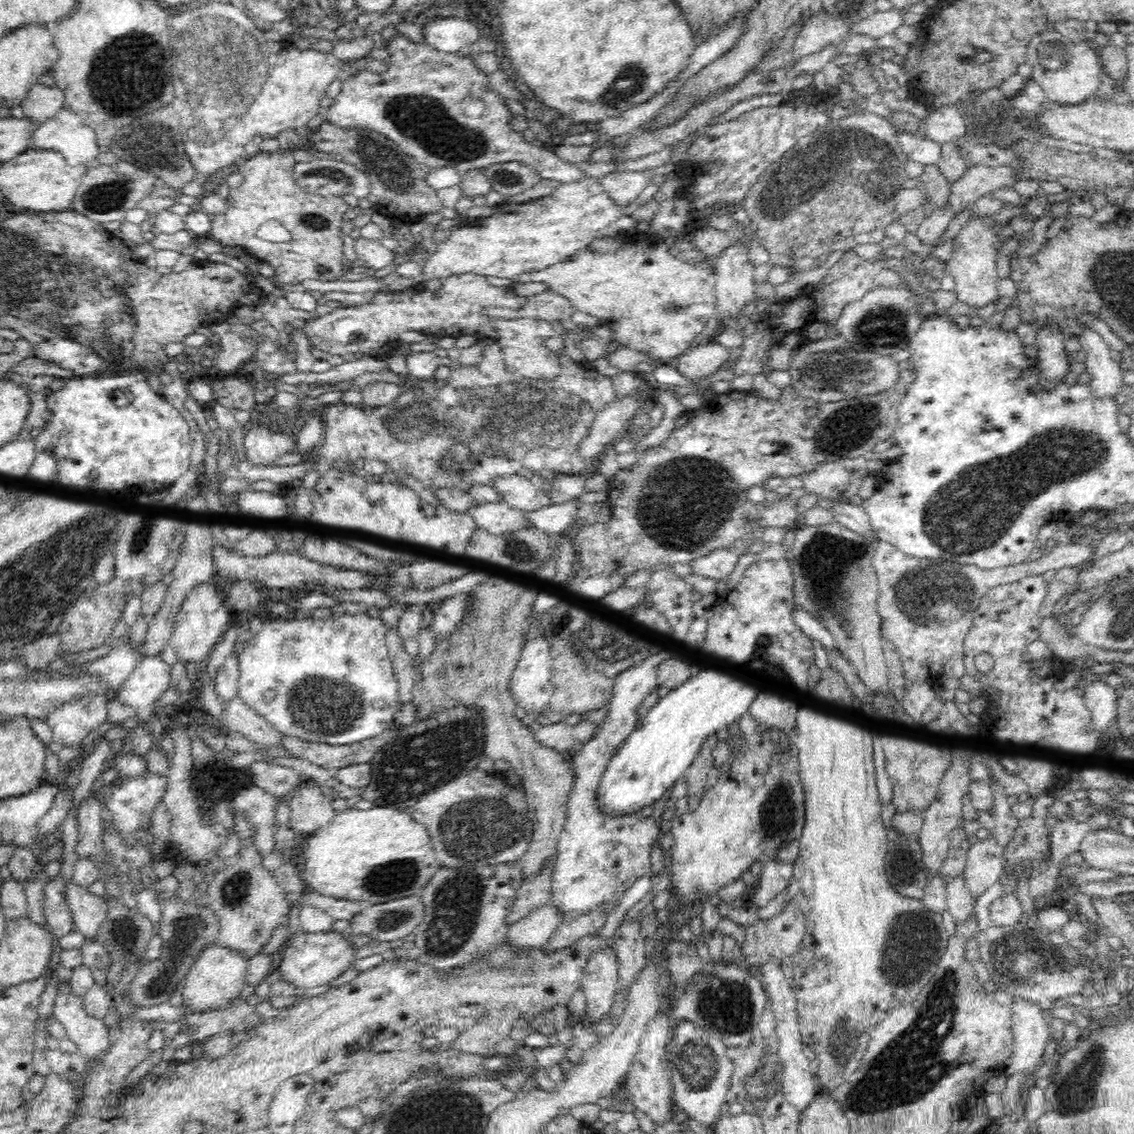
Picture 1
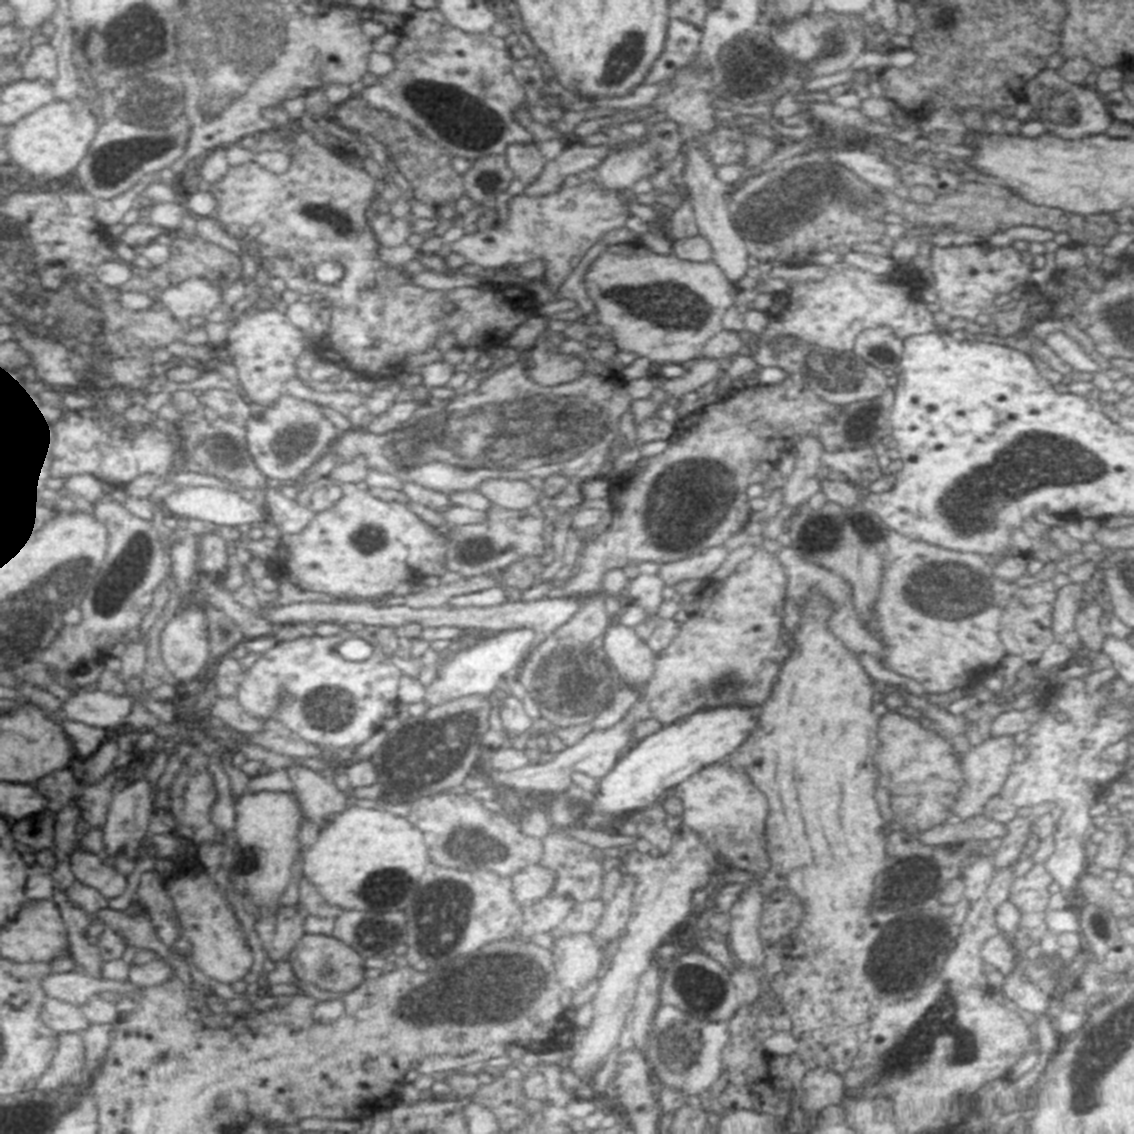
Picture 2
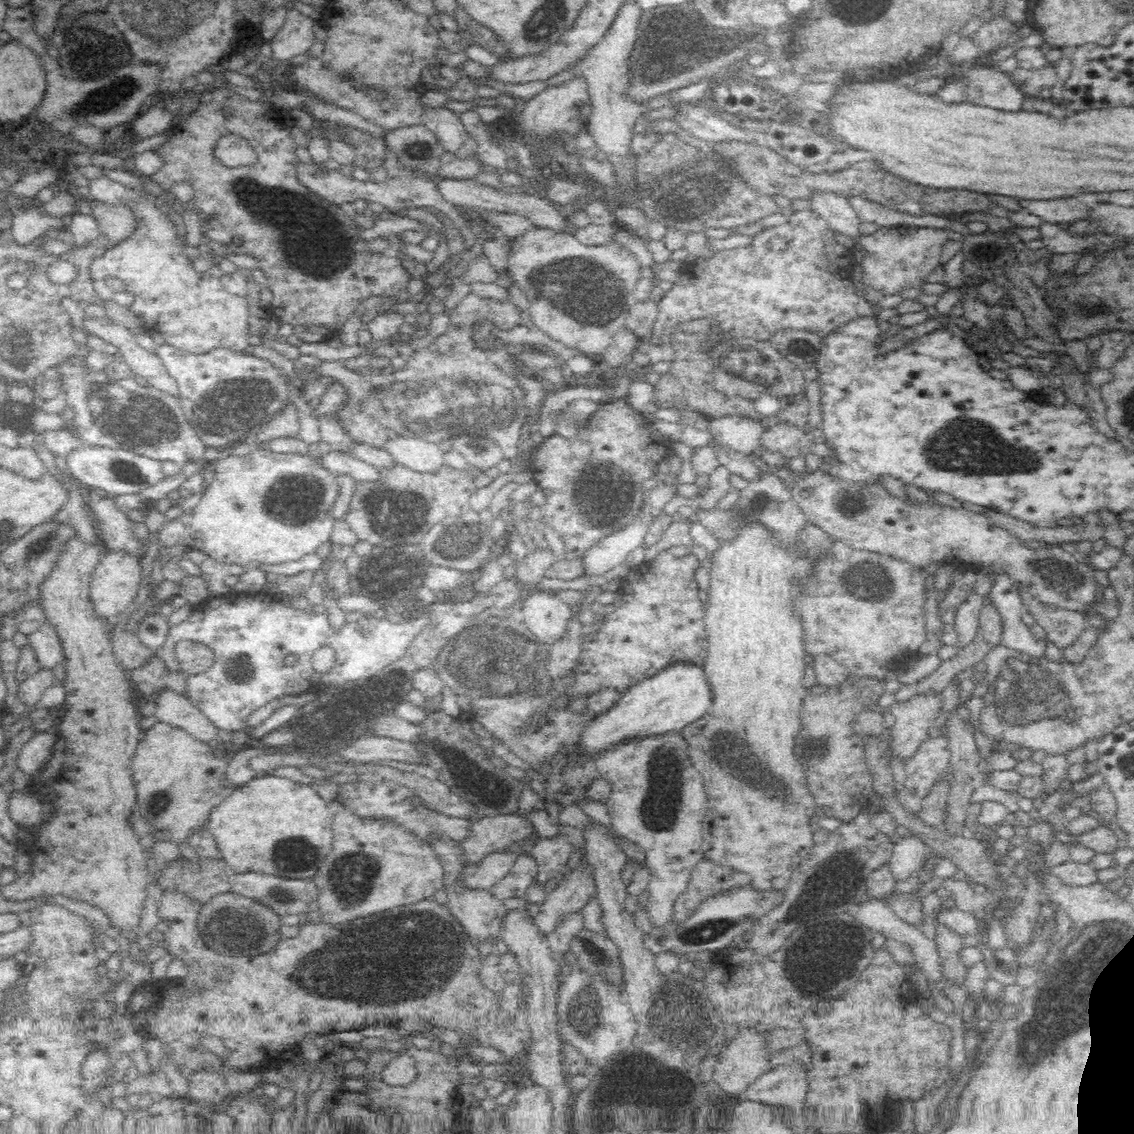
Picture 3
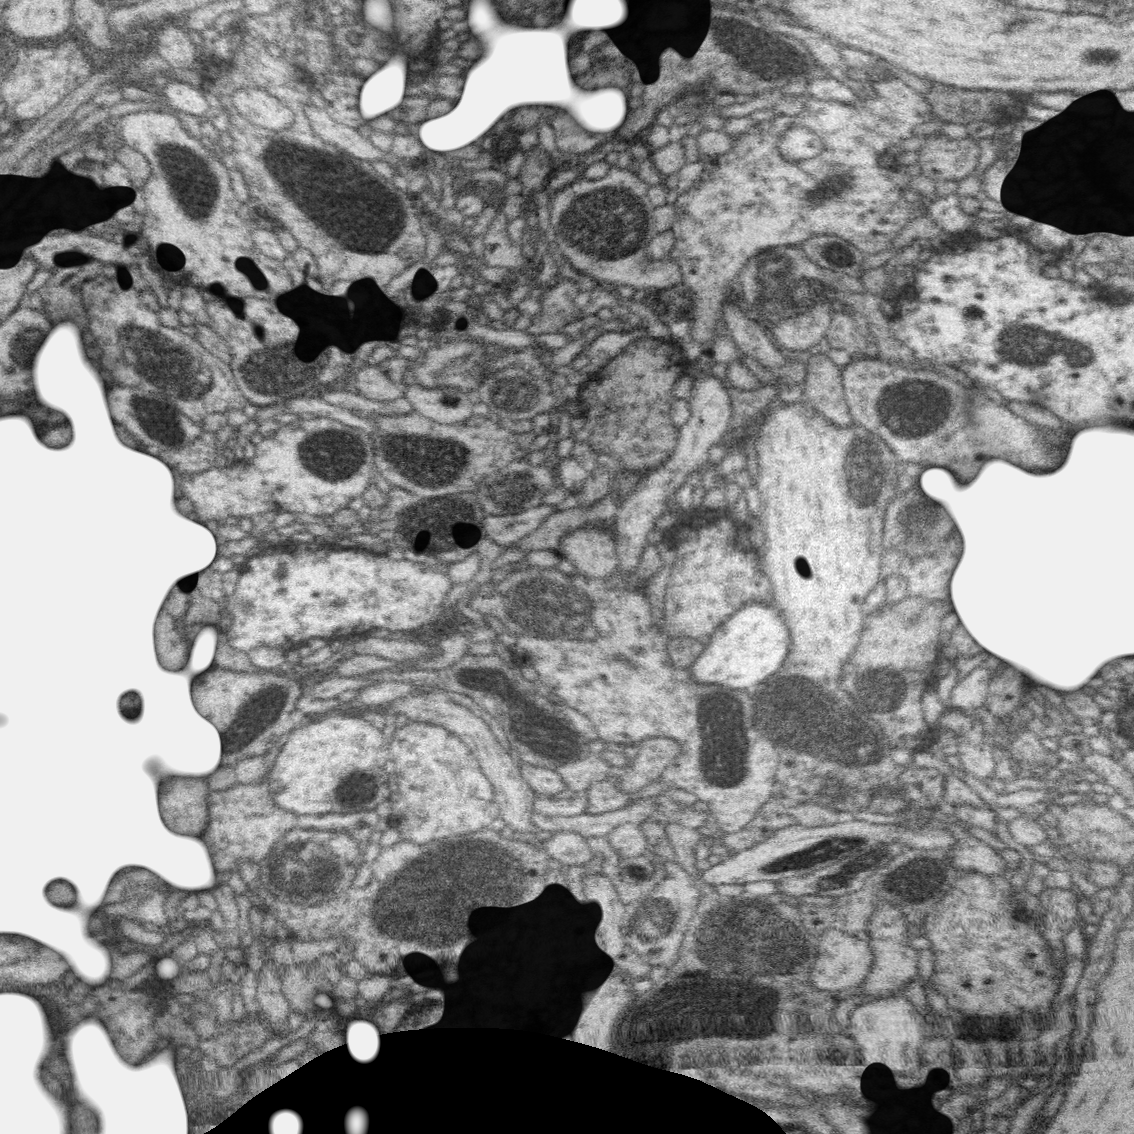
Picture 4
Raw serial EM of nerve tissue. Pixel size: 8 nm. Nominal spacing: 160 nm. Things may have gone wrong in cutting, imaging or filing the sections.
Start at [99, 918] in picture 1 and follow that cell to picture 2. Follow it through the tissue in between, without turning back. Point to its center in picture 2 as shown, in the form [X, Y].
[89, 871]

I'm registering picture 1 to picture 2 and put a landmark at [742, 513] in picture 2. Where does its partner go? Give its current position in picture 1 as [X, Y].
[736, 516]

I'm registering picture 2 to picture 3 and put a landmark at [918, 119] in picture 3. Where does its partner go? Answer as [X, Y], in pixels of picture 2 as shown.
[1009, 140]

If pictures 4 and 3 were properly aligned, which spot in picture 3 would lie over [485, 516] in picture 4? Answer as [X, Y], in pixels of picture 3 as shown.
[441, 567]

